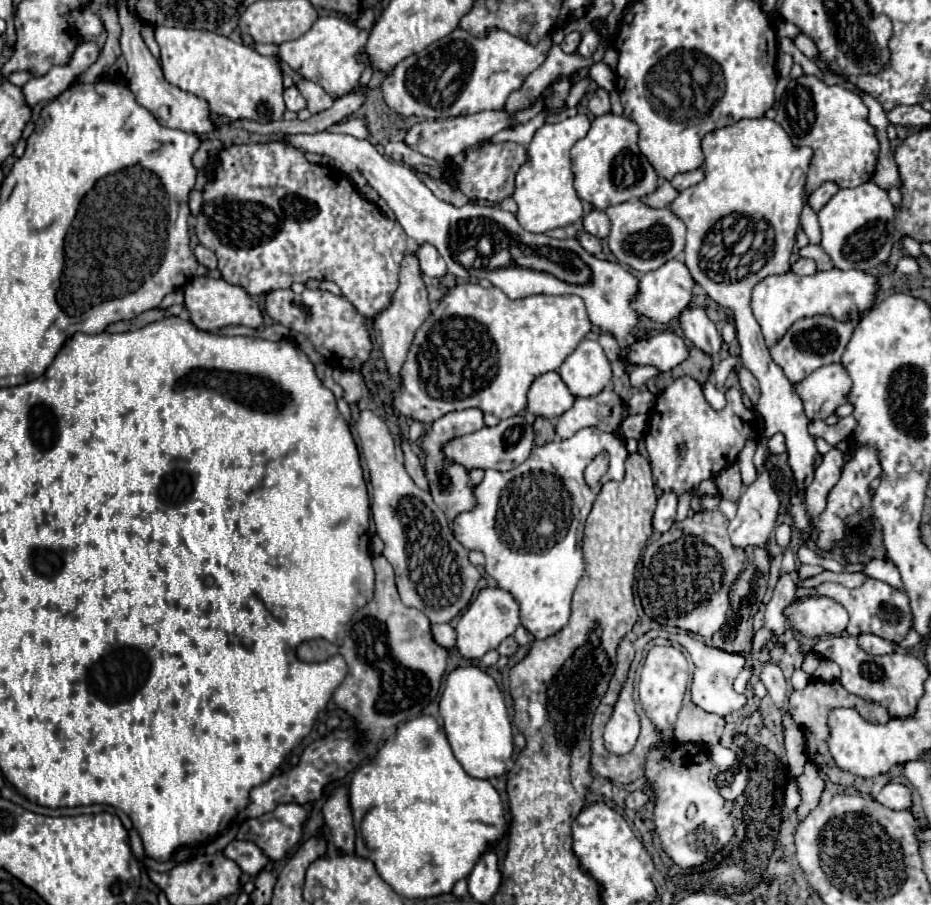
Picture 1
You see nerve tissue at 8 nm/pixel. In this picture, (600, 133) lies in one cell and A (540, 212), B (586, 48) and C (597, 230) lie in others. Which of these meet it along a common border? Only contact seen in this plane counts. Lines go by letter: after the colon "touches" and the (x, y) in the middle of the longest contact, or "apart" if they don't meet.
A: touches (571, 163)
B: apart
C: touches (597, 208)

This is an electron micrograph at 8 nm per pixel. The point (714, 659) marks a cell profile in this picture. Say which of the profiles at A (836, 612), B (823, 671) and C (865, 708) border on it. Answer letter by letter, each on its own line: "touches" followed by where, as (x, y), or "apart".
A: apart
B: apart
C: apart

